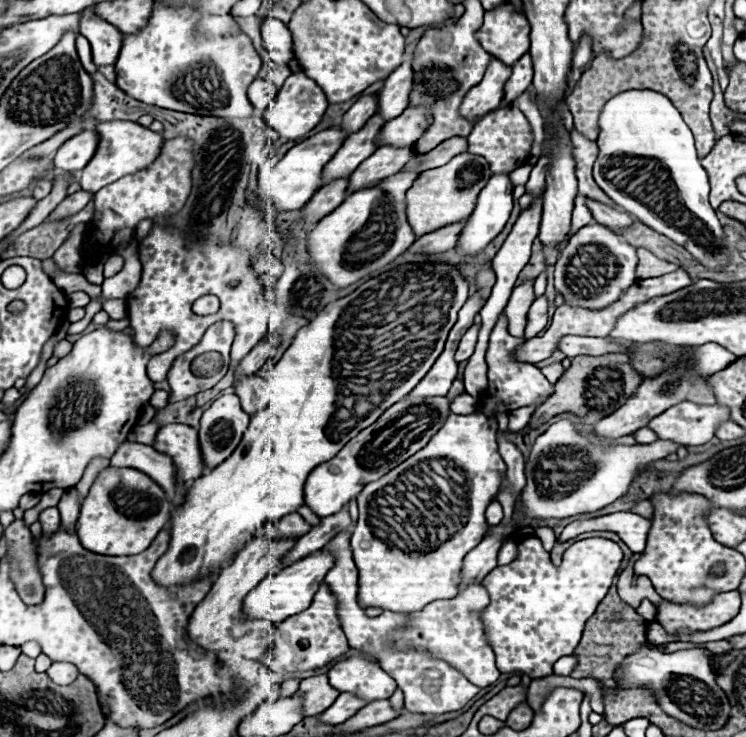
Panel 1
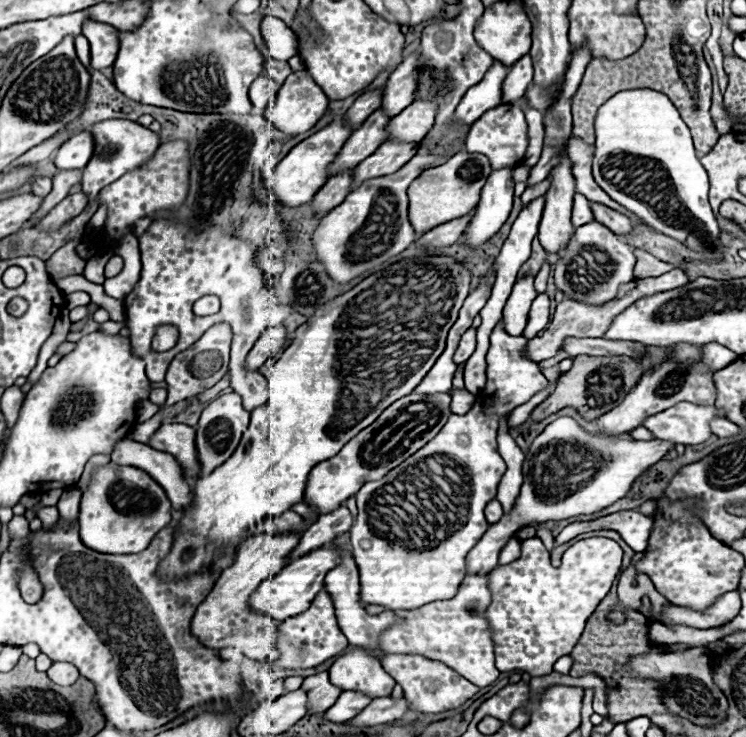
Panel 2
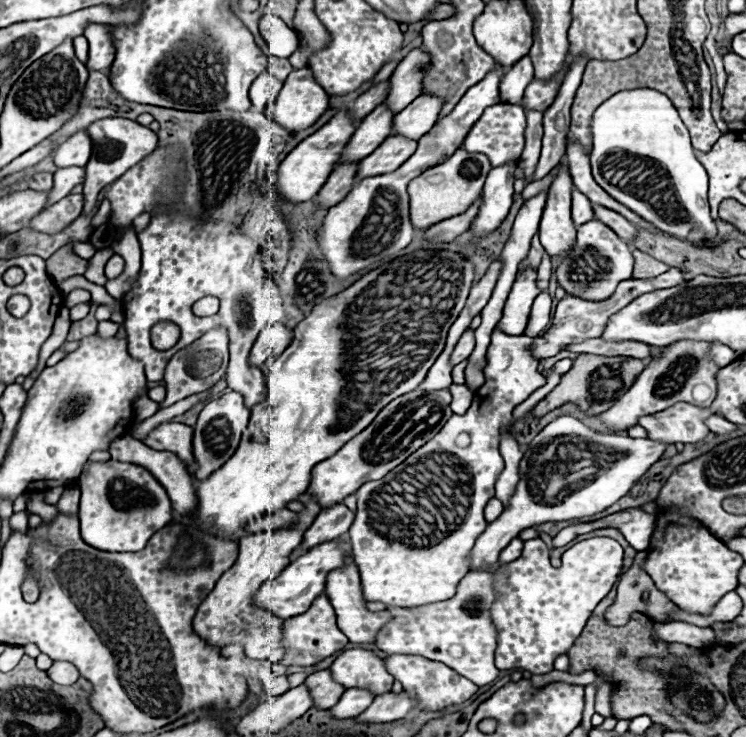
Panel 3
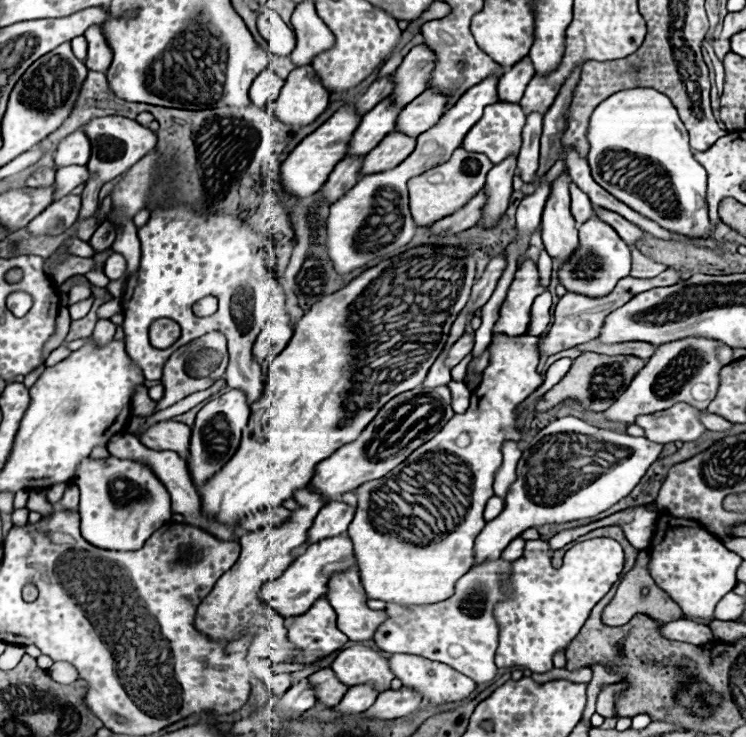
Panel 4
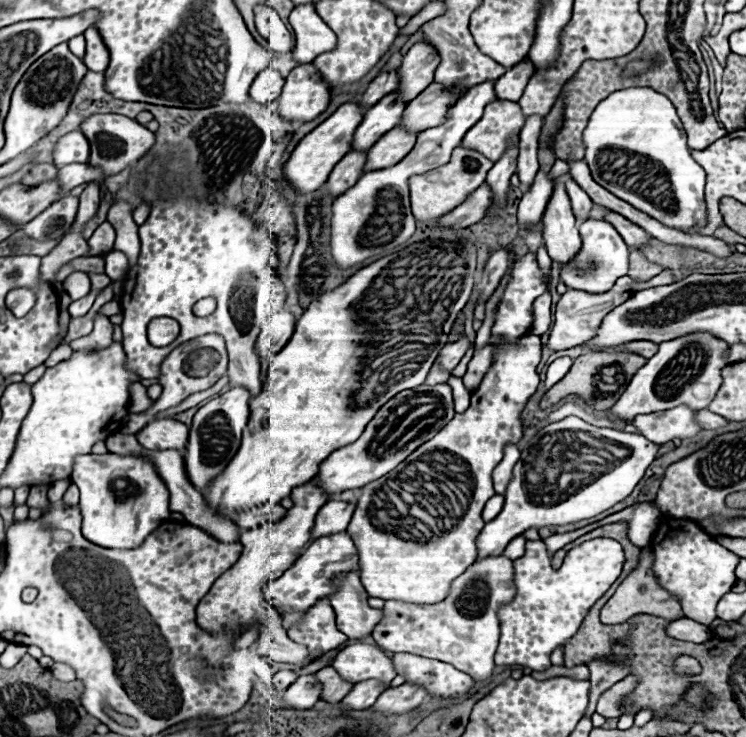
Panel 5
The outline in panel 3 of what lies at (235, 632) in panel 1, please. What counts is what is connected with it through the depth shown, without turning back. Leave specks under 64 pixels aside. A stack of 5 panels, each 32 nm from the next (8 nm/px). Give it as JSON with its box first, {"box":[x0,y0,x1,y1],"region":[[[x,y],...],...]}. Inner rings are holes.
{"box":[194,492,318,660],"region":[[[306,492],[298,496],[298,502],[304,504],[304,510],[298,512],[298,522],[290,530],[264,530],[260,534],[248,534],[242,536],[240,542],[240,554],[238,560],[230,570],[226,570],[220,580],[216,582],[214,590],[202,600],[198,606],[198,612],[194,616],[194,632],[202,636],[206,642],[216,646],[228,646],[228,644],[242,644],[246,656],[268,660],[280,650],[280,660],[284,658],[284,646],[282,646],[282,620],[274,618],[270,610],[262,610],[254,602],[256,590],[266,580],[274,580],[290,562],[290,554],[302,544],[304,532],[310,528],[314,518],[318,516],[318,502],[310,498]]]}

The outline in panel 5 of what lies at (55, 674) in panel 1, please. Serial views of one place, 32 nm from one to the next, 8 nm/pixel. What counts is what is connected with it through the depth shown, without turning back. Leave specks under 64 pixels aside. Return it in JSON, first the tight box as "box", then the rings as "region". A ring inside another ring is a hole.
{"box":[50,664,76,682],"region":[[[54,664],[50,670],[52,670],[52,674],[54,674],[58,680],[62,680],[62,682],[70,682],[70,680],[76,678],[76,676],[74,676],[74,670],[72,670],[70,666],[66,666],[66,664]]]}

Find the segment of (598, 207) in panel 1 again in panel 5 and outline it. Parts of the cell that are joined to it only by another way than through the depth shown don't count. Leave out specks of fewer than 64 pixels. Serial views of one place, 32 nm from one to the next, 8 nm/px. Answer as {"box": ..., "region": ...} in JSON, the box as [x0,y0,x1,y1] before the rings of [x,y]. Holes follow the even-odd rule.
{"box":[606,212,650,250],"region":[[[616,212],[608,214],[608,216],[606,216],[606,222],[610,222],[610,224],[620,232],[620,236],[622,236],[624,242],[630,246],[630,250],[638,250],[638,248],[646,246],[646,238],[650,238],[640,226],[628,222],[624,216],[620,216],[620,214],[616,214]]]}

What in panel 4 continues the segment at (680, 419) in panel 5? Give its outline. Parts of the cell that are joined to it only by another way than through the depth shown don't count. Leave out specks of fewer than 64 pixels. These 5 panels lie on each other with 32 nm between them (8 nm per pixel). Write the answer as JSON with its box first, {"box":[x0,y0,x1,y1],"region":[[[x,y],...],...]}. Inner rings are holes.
{"box":[636,404,706,444],"region":[[[676,404],[658,414],[640,416],[636,426],[644,430],[648,440],[658,444],[668,444],[676,440],[692,442],[706,432],[706,428],[700,424],[698,414],[702,414],[702,410],[696,410],[688,404]]]}

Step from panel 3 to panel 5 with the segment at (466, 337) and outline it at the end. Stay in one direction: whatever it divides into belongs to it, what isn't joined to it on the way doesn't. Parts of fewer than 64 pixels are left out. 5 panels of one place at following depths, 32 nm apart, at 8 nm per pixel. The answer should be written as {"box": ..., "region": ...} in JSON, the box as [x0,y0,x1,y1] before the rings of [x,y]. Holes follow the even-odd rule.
{"box":[438,338,470,372],"region":[[[462,338],[462,340],[458,340],[458,342],[448,342],[448,344],[442,348],[440,356],[438,356],[440,368],[452,372],[452,370],[458,366],[458,362],[462,360],[464,352],[468,350],[468,346],[470,346],[468,338]]]}

